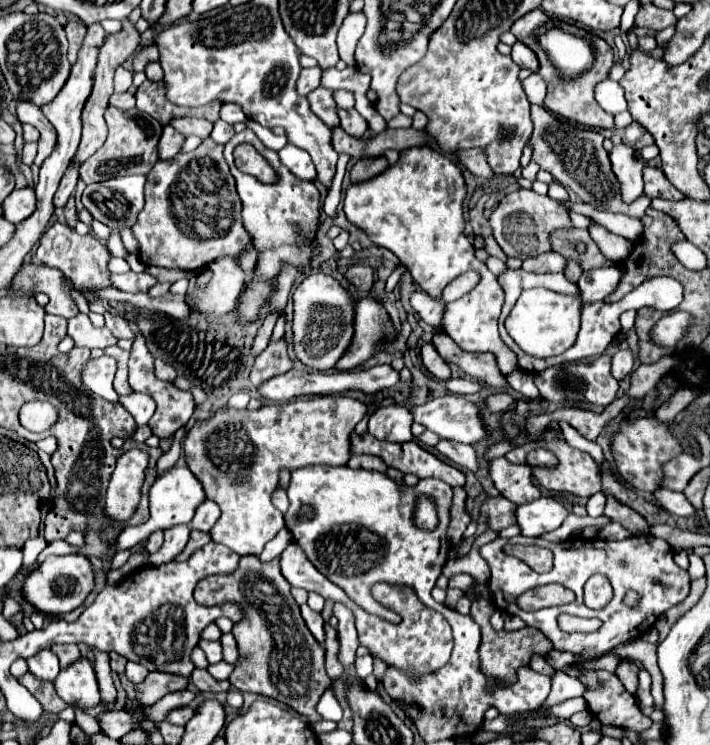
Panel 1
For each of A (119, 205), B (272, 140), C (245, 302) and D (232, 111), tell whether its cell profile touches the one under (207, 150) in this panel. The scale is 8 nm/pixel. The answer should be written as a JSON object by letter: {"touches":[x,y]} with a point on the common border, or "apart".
{"A":{"touches":[144,200]},"B":"apart","C":{"touches":[238,196]},"D":"apart"}

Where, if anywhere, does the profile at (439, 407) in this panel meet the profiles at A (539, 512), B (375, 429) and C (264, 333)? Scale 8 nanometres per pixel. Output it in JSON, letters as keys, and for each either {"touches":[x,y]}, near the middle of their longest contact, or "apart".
{"A":"apart","B":{"touches":[411,415]},"C":"apart"}

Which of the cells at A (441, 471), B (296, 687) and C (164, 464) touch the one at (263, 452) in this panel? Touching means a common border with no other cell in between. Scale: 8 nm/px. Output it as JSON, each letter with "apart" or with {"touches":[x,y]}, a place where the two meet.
{"A":{"touches":[349,442]},"B":{"touches":[250,554]},"C":{"touches":[182,443]}}

